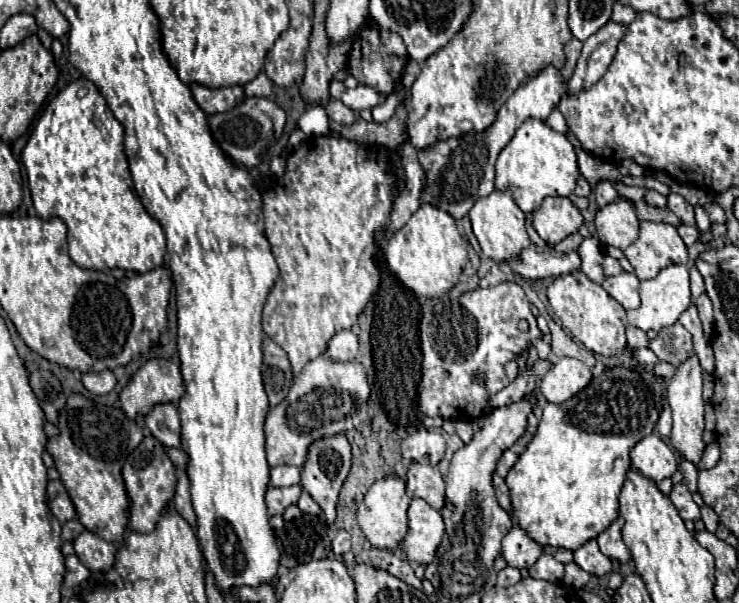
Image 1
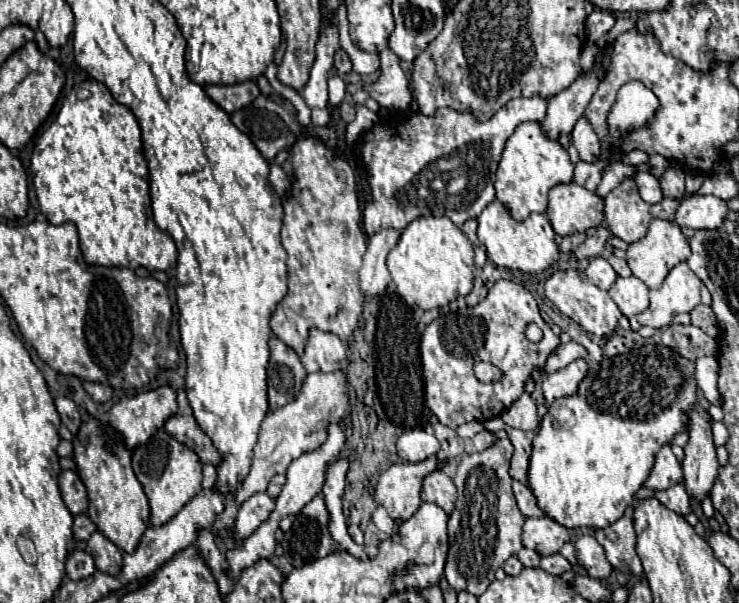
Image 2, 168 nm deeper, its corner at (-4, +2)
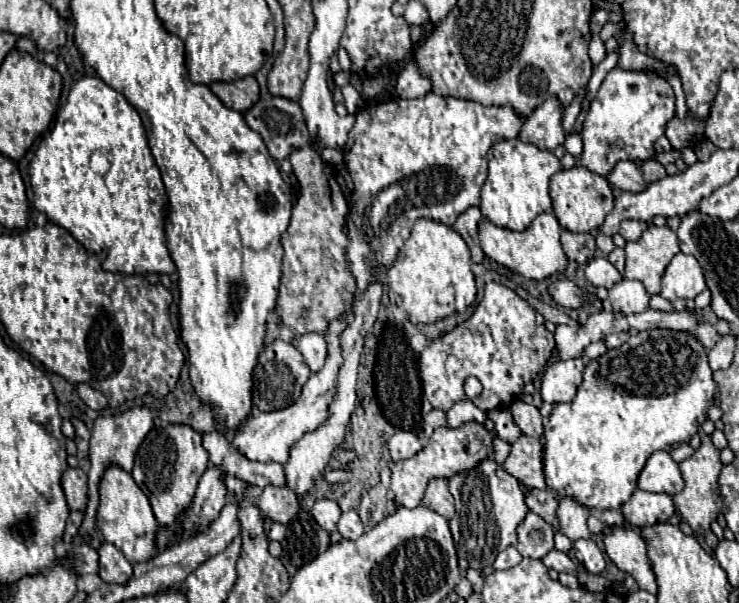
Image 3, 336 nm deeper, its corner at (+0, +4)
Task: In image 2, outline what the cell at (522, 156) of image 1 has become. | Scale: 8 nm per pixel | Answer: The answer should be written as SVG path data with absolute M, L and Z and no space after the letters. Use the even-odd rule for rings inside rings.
M527 121L515 129L515 133L509 137L505 145L497 169L495 191L497 199L509 207L509 213L515 219L523 219L529 217L531 213L545 213L547 191L555 185L571 181L573 165L569 161L567 149L557 139L549 139L537 121Z

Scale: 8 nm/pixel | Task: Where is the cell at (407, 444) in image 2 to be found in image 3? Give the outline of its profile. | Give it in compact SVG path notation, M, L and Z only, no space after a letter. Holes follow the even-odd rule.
M397 431L391 439L389 439L389 451L393 461L401 461L401 459L409 459L413 455L417 455L421 451L421 443L417 439L415 433L411 431Z

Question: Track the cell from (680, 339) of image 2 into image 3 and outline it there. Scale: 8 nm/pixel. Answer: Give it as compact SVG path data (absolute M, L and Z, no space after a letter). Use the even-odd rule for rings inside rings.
M701 323L693 333L697 335L697 339L699 339L707 349L715 347L715 343L721 339L721 335L717 333L717 329L715 329L711 323Z

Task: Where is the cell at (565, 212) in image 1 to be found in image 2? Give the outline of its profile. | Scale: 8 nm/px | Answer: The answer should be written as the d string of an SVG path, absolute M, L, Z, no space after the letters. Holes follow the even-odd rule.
M575 181L555 185L549 191L547 217L559 237L587 231L589 227L599 227L603 223L603 199L581 185L575 185Z

